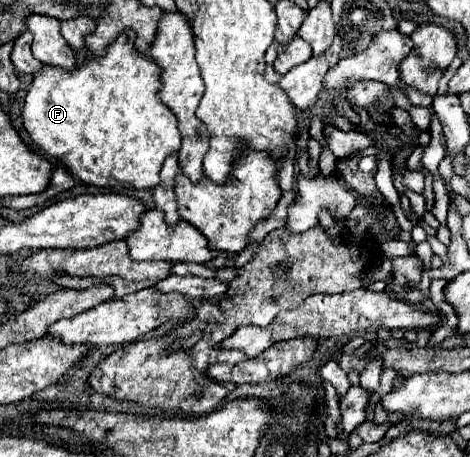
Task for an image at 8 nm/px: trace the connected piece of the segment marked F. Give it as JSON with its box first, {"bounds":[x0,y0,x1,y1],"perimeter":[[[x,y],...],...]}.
{"bounds":[23,29,181,189],"perimeter":[[[125,29],[105,55],[89,57],[73,71],[43,65],[35,73],[31,89],[25,97],[23,121],[31,139],[49,155],[57,157],[79,181],[113,189],[153,189],[159,185],[159,171],[169,153],[181,145],[173,111],[157,97],[161,89],[161,69],[145,53],[135,49],[133,29]]]}

